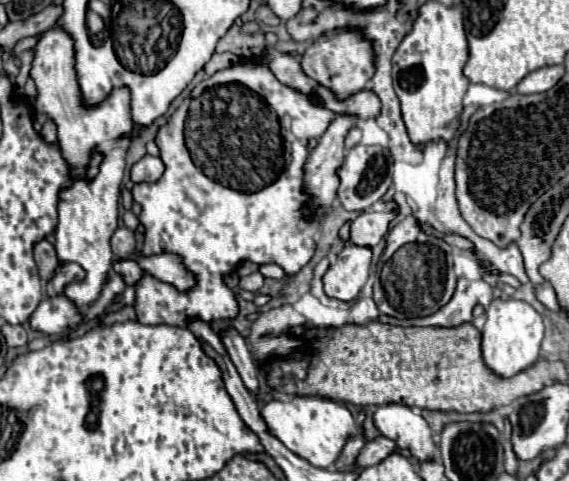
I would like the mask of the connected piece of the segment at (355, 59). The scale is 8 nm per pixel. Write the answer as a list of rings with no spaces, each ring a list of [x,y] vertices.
[[[331,31],[319,37],[301,57],[301,67],[319,85],[329,87],[337,99],[349,99],[349,95],[363,91],[375,73],[371,45],[357,31]]]

